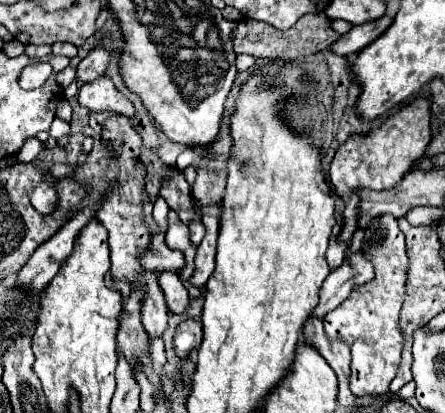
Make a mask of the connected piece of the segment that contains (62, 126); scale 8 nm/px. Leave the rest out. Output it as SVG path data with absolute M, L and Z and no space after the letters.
M56 117L56 119L52 121L52 127L50 127L50 137L60 139L60 137L62 137L62 135L66 135L68 131L70 131L68 123L66 123L66 121L62 121L60 117Z

